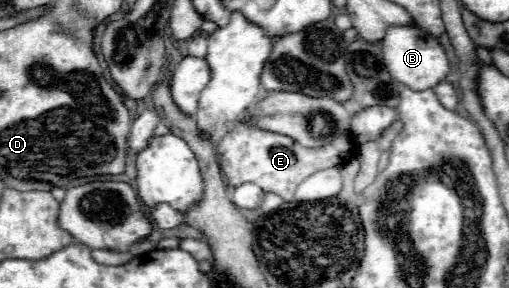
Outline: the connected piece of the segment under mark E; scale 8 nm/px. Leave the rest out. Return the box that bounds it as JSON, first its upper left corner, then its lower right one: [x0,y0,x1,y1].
[216,119,356,201]

